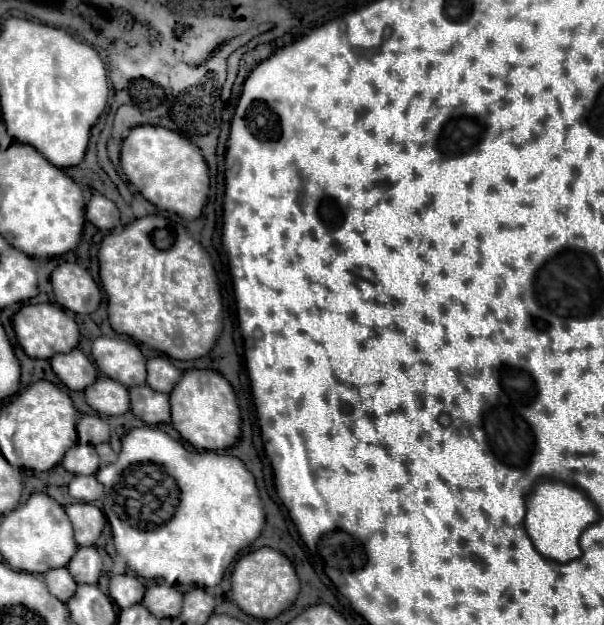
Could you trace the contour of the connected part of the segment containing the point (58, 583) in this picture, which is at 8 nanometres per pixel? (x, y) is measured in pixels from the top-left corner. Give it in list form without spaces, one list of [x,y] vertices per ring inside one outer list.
[[[56,568],[56,570],[46,572],[46,574],[44,574],[44,582],[46,582],[50,594],[54,594],[54,596],[56,596],[58,600],[62,600],[62,602],[66,602],[66,600],[74,594],[74,590],[76,590],[76,586],[78,586],[78,584],[74,582],[74,578],[70,576],[68,568]]]

